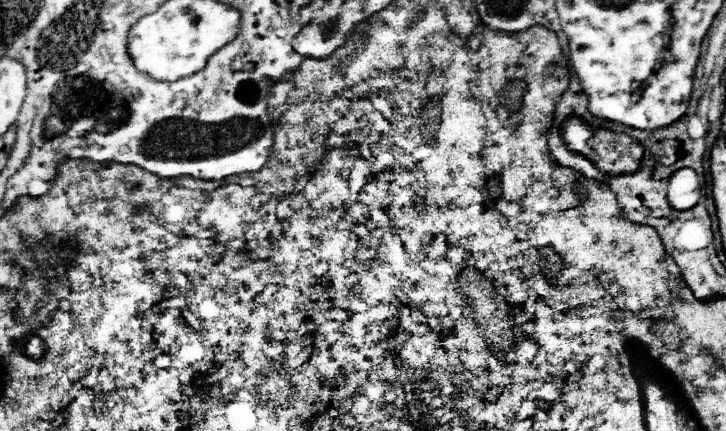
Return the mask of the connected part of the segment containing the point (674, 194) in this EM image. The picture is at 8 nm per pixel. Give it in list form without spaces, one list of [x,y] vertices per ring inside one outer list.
[[[682,168],[672,174],[668,184],[668,204],[676,210],[690,210],[698,204],[700,182],[692,168]]]

